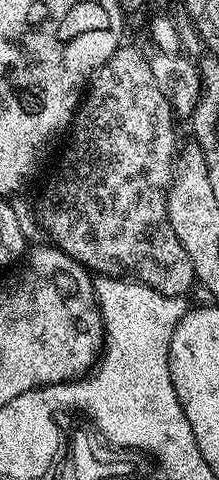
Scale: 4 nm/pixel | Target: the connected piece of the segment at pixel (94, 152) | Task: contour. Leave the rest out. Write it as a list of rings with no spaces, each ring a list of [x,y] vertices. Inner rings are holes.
[[[120,47],[113,56],[95,73],[95,77],[82,94],[78,109],[75,110],[75,119],[69,130],[71,146],[63,153],[63,162],[59,165],[59,174],[47,185],[47,190],[39,197],[39,213],[37,220],[42,232],[48,233],[50,244],[59,249],[65,255],[69,255],[77,263],[81,263],[84,269],[95,275],[105,277],[130,278],[137,275],[137,280],[143,285],[148,285],[153,291],[157,291],[166,297],[183,297],[190,291],[191,285],[196,284],[193,263],[189,263],[189,255],[185,247],[181,247],[181,239],[173,235],[173,227],[167,218],[167,189],[173,180],[175,162],[177,160],[177,145],[175,149],[175,125],[177,114],[171,108],[169,99],[161,95],[161,87],[157,87],[157,79],[153,79],[153,71],[149,67],[145,53],[139,49],[127,49]]]

